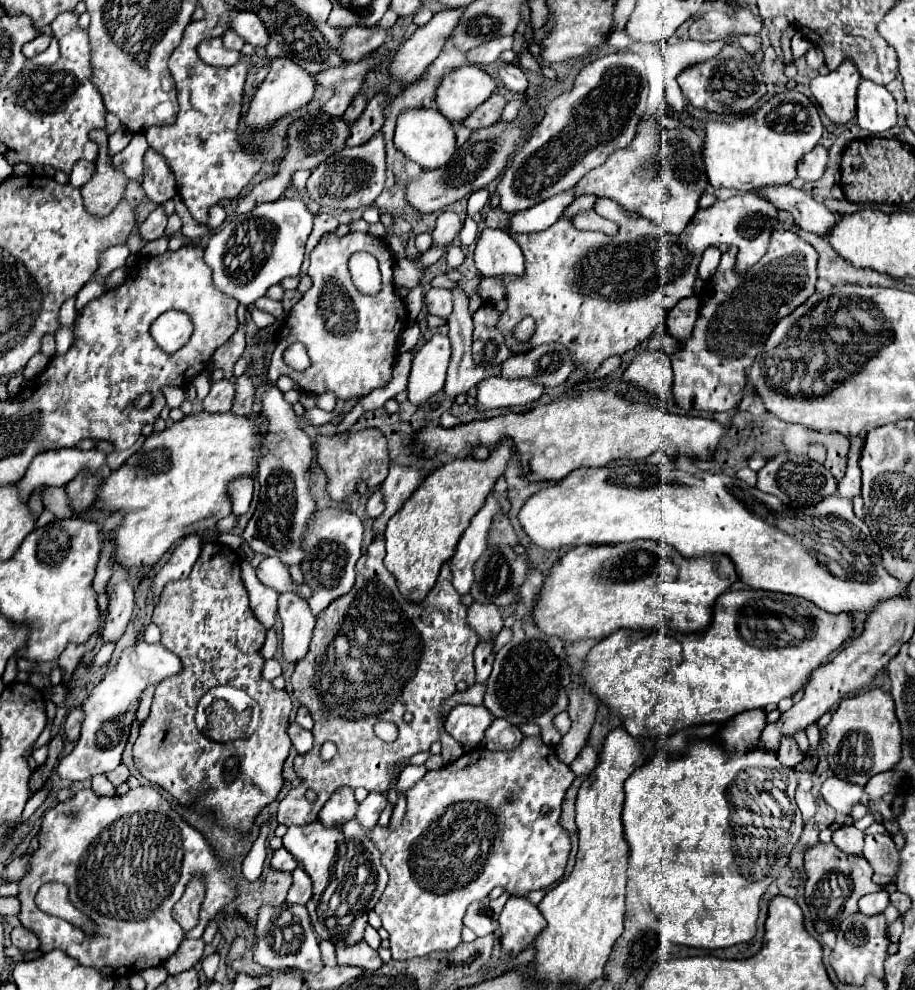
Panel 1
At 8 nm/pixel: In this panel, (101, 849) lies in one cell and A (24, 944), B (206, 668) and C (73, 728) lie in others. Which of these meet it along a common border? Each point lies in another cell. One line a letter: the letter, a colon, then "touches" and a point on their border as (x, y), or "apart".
A: touches (34, 933)
B: touches (159, 788)
C: apart

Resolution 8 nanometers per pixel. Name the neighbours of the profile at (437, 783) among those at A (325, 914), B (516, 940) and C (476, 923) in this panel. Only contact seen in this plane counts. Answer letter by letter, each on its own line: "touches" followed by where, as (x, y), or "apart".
A: touches (382, 865)
B: touches (517, 895)
C: touches (468, 906)

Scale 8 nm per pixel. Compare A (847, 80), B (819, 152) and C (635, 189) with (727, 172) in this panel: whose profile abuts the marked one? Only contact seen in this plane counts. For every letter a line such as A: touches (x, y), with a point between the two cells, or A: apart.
A: touches (816, 105)
B: touches (802, 156)
C: touches (702, 161)

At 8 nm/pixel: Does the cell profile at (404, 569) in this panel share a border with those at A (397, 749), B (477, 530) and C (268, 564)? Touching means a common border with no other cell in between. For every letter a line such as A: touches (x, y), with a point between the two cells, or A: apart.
A: touches (396, 580)
B: touches (469, 525)
C: apart

